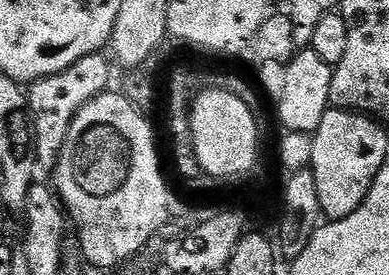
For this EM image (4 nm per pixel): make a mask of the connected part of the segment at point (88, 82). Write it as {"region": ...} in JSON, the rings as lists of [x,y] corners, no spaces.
{"region":[[[105,54],[80,57],[76,65],[64,69],[55,75],[45,75],[42,79],[29,84],[28,106],[30,121],[34,132],[34,158],[39,168],[52,169],[64,149],[64,141],[68,139],[68,129],[72,129],[72,121],[76,113],[89,99],[103,94],[110,83],[111,60]]]}

